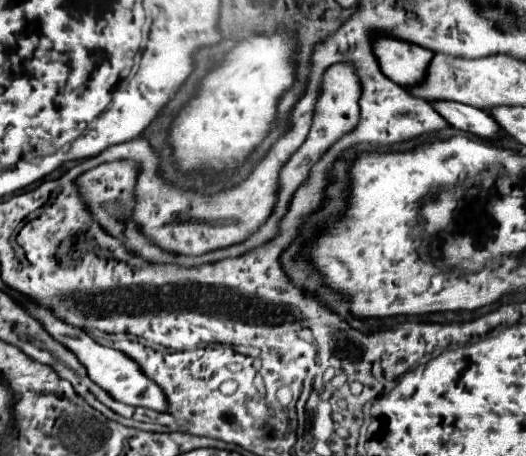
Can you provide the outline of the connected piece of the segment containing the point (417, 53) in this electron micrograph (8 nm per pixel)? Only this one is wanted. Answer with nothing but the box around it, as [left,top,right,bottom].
[373,34,433,86]

